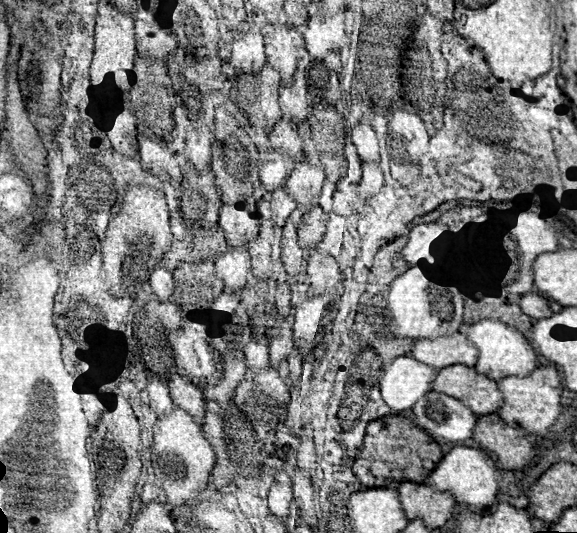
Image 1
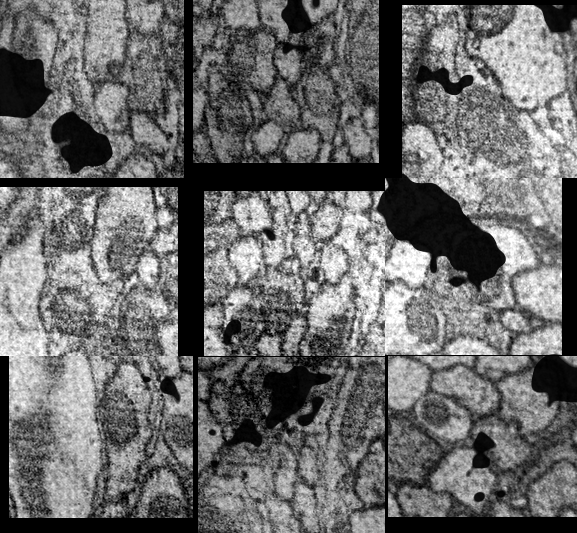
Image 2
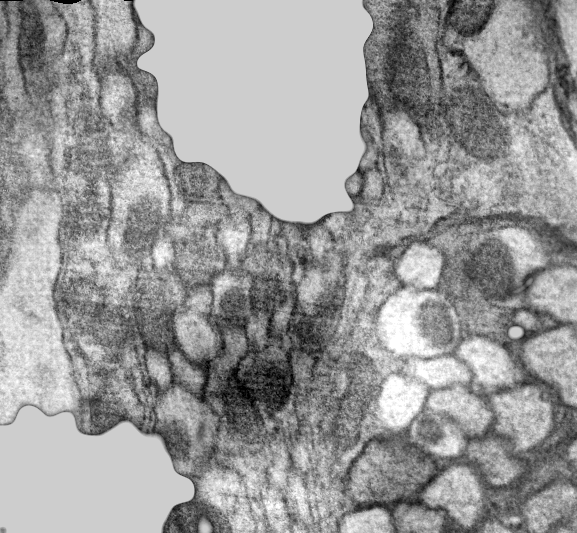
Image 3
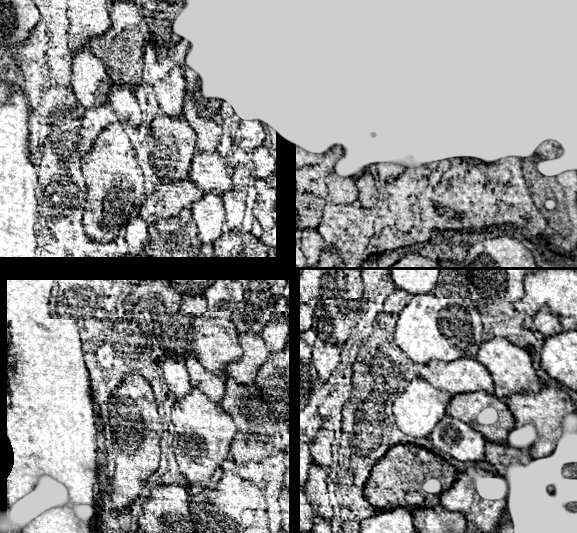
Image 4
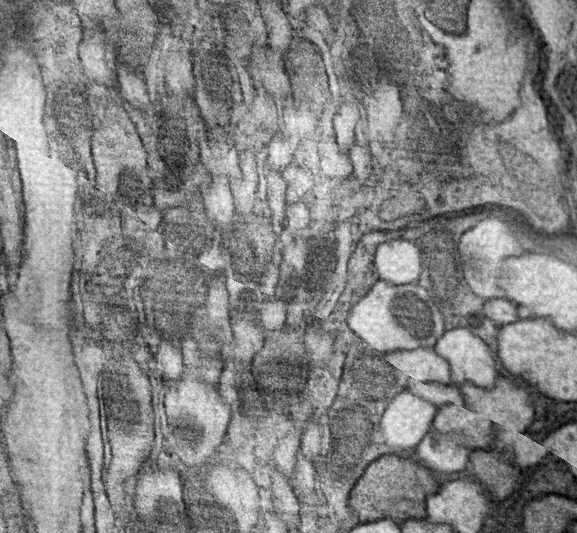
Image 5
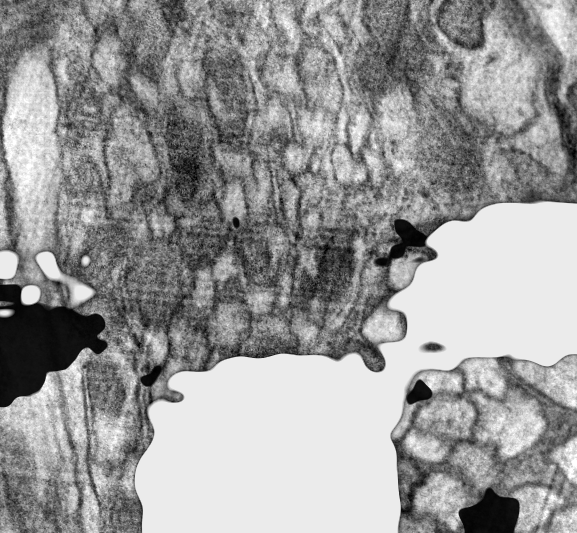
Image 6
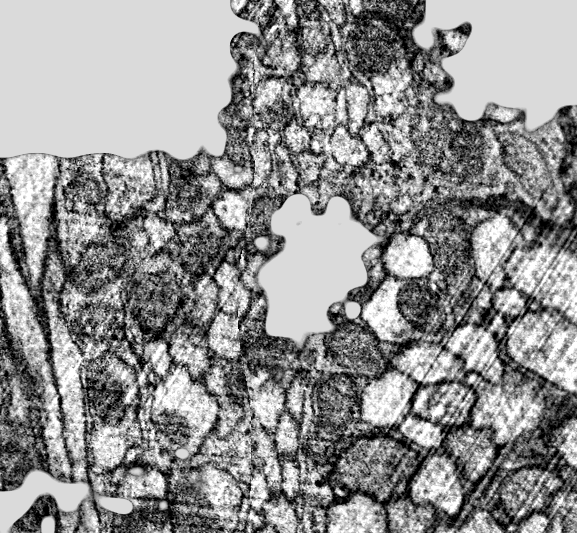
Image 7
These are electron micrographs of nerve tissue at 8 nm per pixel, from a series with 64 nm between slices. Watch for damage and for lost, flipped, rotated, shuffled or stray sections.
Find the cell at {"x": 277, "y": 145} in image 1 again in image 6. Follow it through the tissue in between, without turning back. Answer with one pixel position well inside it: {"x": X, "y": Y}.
{"x": 281, "y": 73}

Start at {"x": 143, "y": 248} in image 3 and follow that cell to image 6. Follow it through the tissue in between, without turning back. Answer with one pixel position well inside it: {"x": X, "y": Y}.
{"x": 134, "y": 170}

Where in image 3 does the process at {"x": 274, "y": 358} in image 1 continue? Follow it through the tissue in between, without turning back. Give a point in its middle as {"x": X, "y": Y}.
{"x": 280, "y": 319}

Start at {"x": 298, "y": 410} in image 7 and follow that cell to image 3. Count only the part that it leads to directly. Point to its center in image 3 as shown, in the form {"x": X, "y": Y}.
{"x": 301, "y": 452}

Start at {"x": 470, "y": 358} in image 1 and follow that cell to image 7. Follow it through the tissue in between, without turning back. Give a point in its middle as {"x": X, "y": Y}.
{"x": 428, "y": 363}

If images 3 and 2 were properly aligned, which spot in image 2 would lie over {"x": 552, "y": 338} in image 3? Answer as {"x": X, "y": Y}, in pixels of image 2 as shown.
{"x": 536, "y": 337}

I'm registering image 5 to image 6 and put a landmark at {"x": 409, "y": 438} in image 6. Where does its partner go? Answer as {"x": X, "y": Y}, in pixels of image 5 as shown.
{"x": 423, "y": 447}

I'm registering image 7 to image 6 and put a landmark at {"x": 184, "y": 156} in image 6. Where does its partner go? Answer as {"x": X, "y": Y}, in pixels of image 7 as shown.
{"x": 184, "y": 173}

